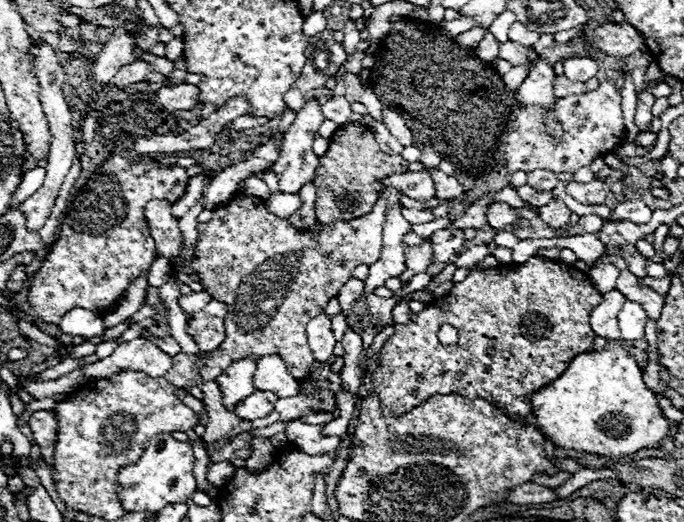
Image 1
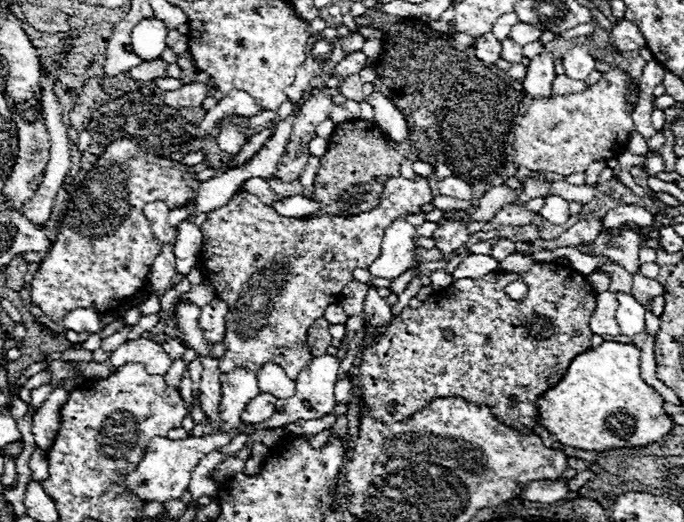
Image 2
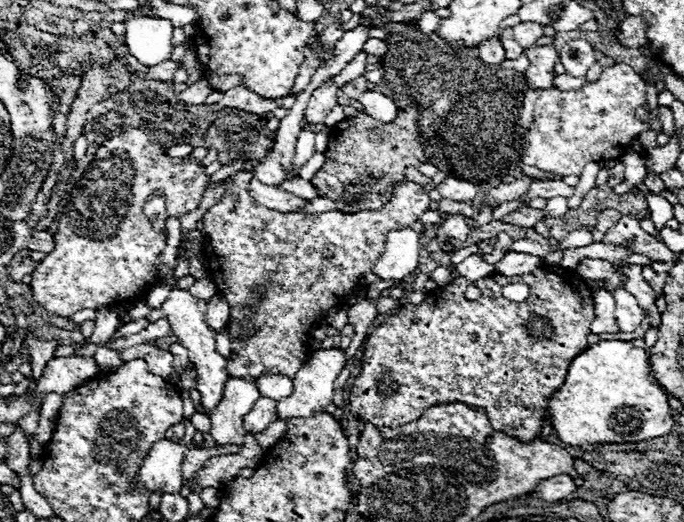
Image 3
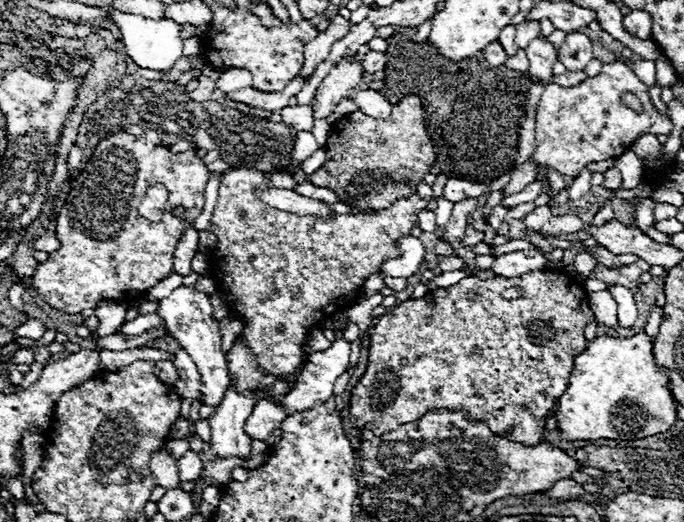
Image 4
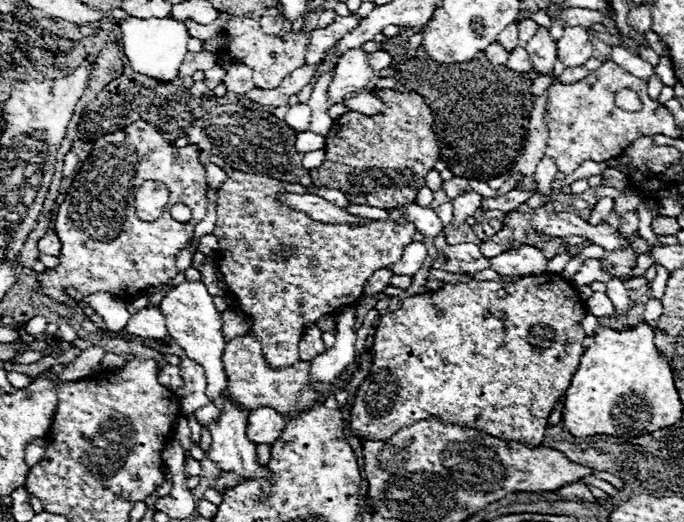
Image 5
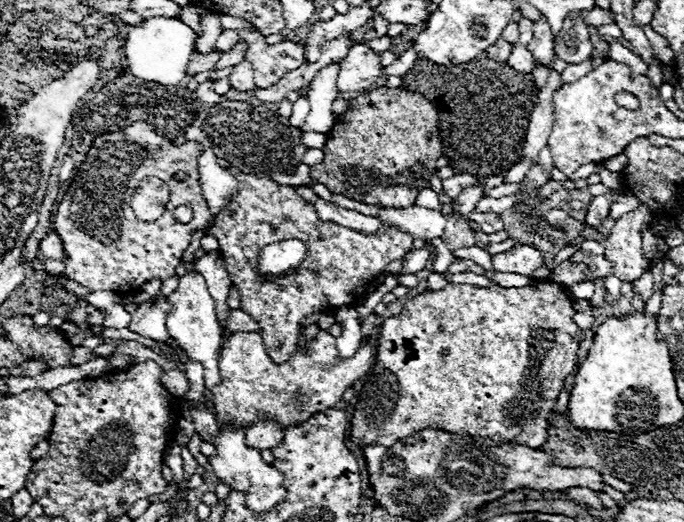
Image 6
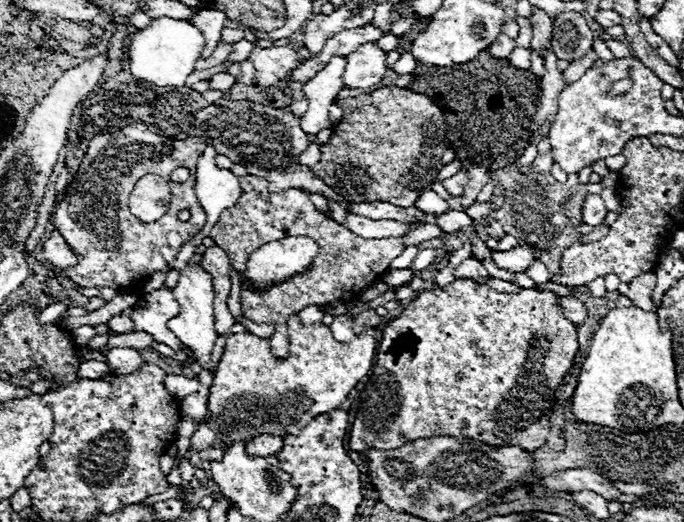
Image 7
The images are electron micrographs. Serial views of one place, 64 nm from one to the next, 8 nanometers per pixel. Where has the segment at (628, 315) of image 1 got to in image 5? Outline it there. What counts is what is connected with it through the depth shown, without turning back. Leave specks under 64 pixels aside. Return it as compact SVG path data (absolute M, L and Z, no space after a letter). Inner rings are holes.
M612 278L610 282L606 282L606 286L608 286L606 294L612 300L612 304L616 306L618 314L626 316L628 314L628 290L624 288L624 282L618 278Z

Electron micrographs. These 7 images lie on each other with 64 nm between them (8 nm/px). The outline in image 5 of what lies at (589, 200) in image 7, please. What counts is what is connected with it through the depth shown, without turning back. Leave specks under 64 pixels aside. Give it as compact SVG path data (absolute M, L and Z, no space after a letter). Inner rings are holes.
M602 196L602 198L598 198L598 202L592 208L592 214L588 218L588 224L594 224L594 226L596 224L602 224L608 218L608 214L610 214L610 198L608 196Z

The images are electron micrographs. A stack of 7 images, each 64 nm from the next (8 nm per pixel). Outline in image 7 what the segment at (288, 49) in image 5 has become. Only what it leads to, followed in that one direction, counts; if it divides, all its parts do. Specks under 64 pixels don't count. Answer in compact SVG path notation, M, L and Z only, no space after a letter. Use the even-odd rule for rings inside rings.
M254 44L254 50L248 60L256 66L256 84L260 86L270 86L286 78L300 64L298 52L292 46L260 48Z

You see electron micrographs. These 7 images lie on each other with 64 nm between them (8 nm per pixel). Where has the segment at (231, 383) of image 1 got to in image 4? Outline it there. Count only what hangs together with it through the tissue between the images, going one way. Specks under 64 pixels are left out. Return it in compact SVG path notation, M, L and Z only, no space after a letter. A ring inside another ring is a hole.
M230 386L226 390L226 398L222 398L220 406L216 406L216 414L210 416L208 424L212 430L210 448L214 456L228 458L238 456L246 460L252 450L252 440L244 432L246 418L254 408L254 396L244 396Z

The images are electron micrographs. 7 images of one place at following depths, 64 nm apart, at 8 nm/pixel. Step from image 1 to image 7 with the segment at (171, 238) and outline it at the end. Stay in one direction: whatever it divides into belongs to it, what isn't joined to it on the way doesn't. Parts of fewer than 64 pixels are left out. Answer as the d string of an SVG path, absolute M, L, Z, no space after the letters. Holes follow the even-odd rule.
M146 174L136 182L130 194L130 212L140 222L154 222L166 214L170 204L170 186L164 178Z

